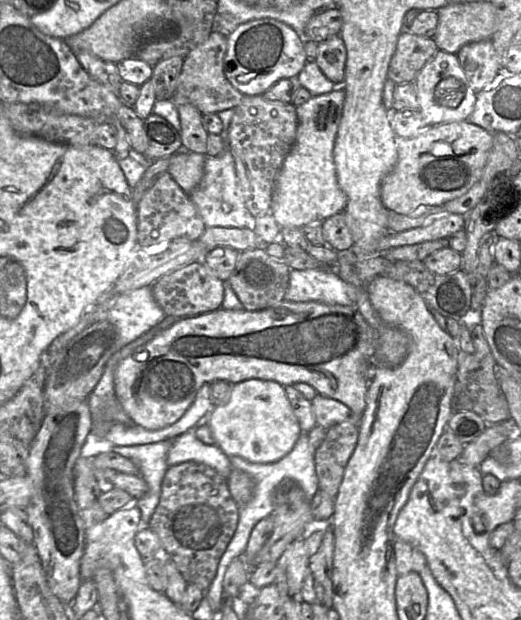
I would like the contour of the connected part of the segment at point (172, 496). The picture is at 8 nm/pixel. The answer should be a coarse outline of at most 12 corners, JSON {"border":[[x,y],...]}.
{"border":[[204,463],[167,467],[148,527],[205,592],[237,504]]}

